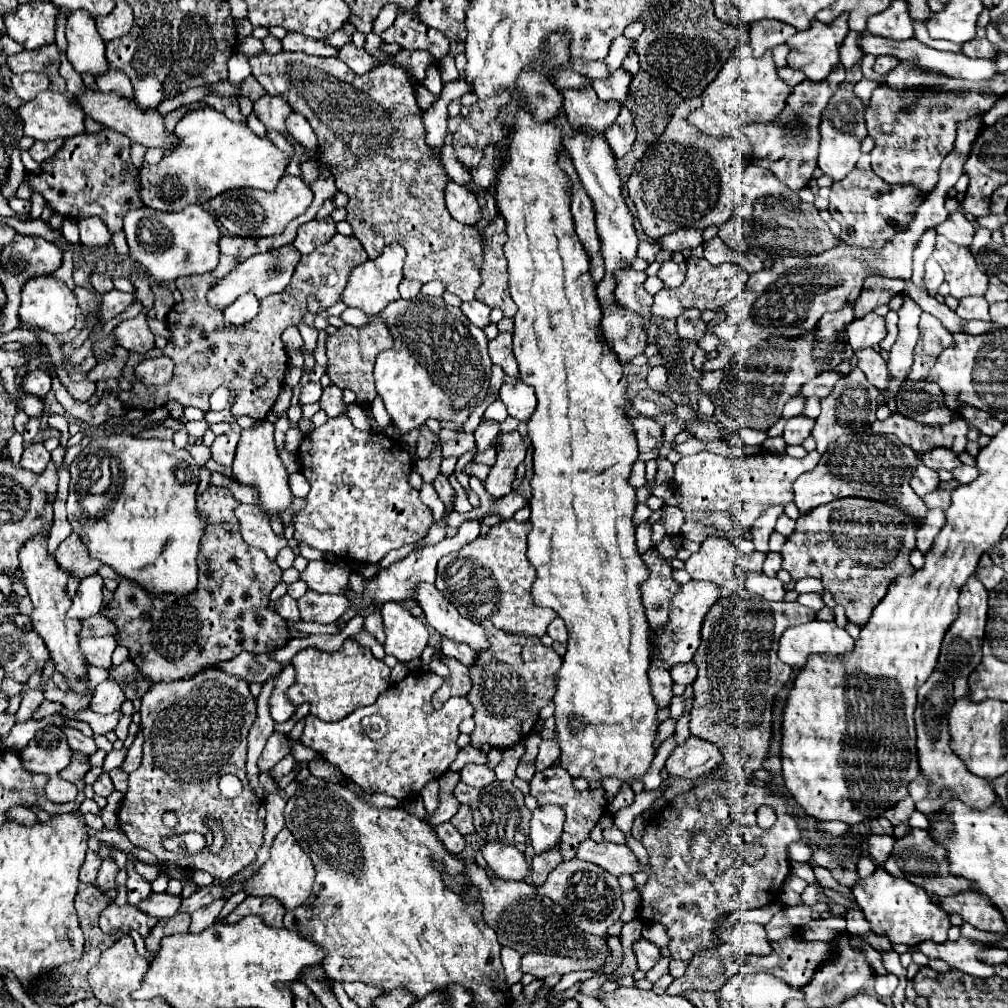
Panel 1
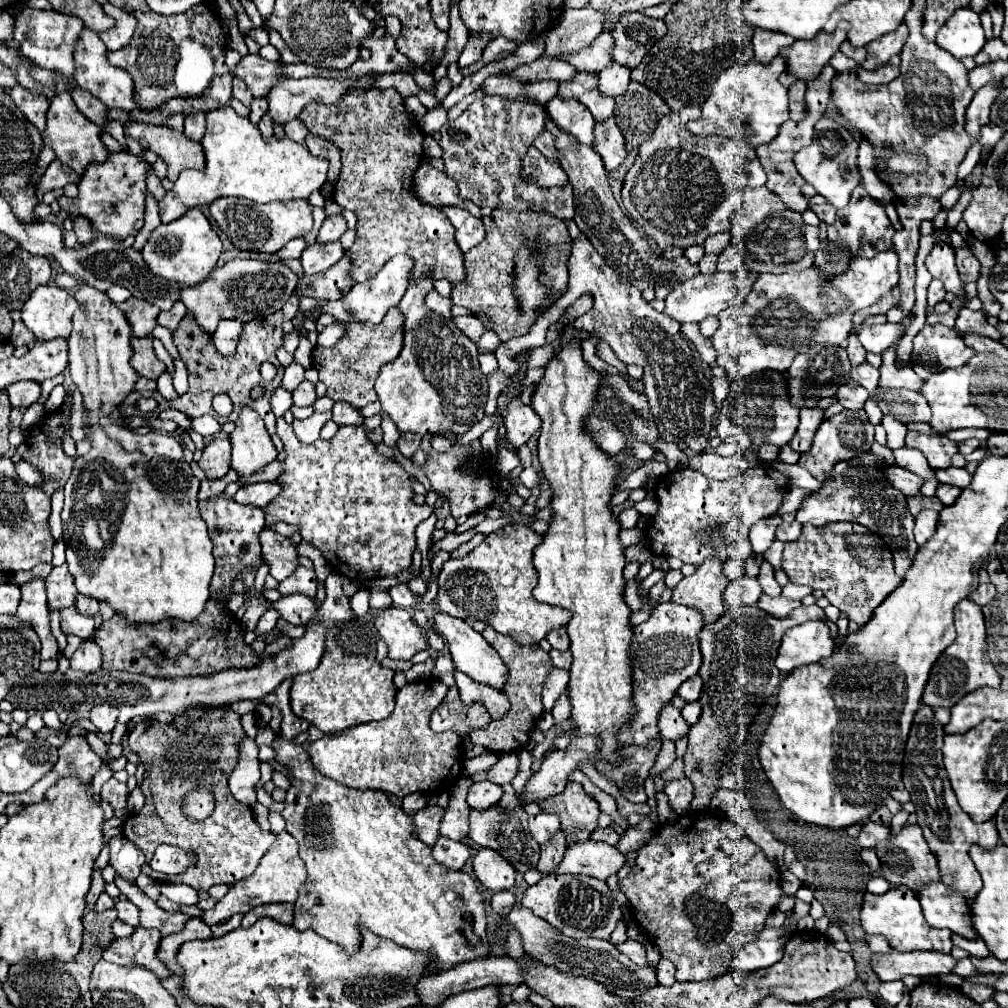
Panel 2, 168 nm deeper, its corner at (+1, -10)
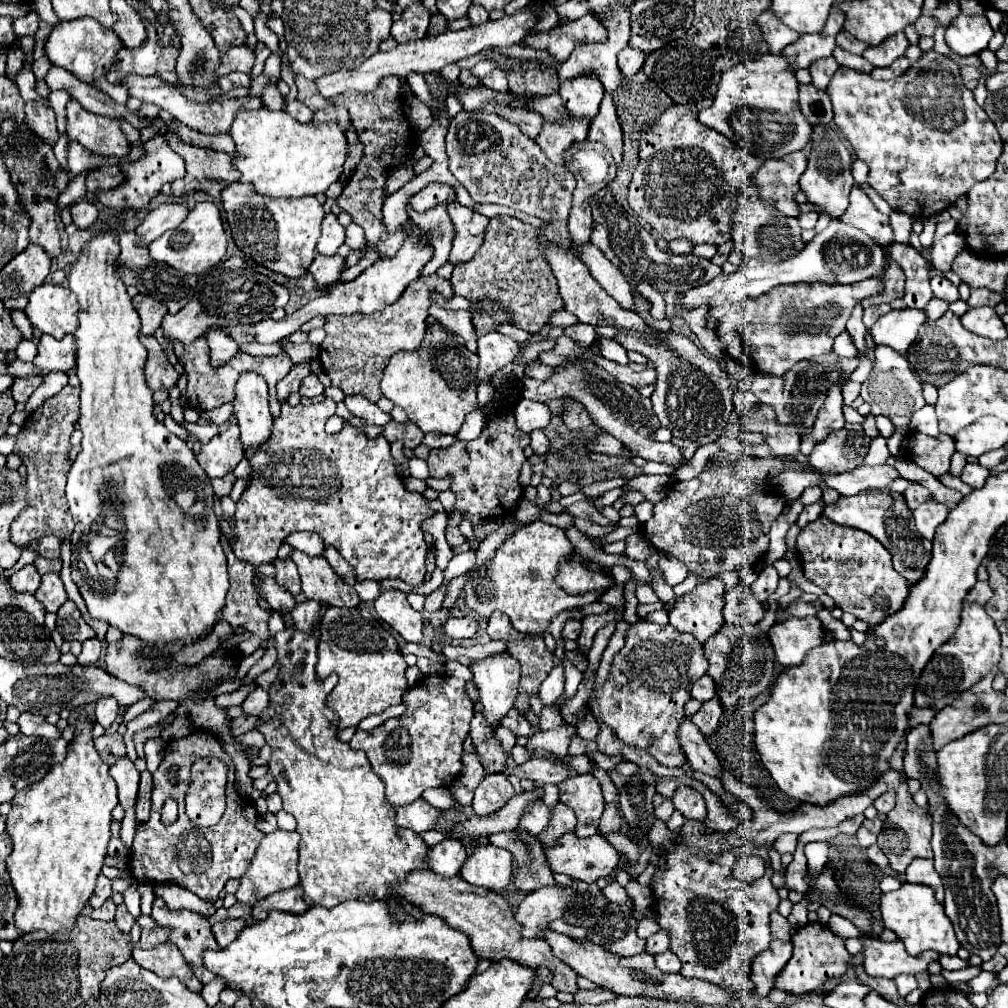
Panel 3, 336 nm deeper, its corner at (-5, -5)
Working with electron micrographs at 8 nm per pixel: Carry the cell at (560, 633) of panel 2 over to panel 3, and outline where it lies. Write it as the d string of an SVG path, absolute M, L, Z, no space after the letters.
M570 618L570 620L566 620L566 624L564 624L562 638L564 638L564 640L578 640L580 630L582 630L582 622L580 622L580 620Z

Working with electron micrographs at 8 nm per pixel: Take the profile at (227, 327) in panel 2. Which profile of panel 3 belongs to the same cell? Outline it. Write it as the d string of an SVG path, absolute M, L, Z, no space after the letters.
M210 328L206 340L208 340L208 348L210 348L212 368L226 364L238 352L238 344L224 332L224 328Z

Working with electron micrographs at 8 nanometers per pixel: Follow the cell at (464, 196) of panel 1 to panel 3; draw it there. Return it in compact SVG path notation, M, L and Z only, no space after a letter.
M452 202L448 206L448 214L450 214L454 230L456 230L448 262L452 262L452 264L468 262L474 256L474 252L482 246L484 228L488 226L488 218L482 214L476 214L474 210L470 210L458 202Z

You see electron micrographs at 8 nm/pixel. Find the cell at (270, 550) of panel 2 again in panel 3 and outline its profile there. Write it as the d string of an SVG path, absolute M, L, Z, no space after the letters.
M294 550L290 558L298 566L302 592L310 600L318 600L328 606L340 606L340 608L358 606L360 598L356 590L338 578L338 574L332 570L326 558L308 556L300 550Z

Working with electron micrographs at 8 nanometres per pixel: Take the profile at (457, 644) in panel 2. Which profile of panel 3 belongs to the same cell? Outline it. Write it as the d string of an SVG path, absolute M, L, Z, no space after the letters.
M498 656L476 660L472 666L474 684L484 704L484 718L490 728L498 728L508 710L514 708L518 696L520 664L514 656Z

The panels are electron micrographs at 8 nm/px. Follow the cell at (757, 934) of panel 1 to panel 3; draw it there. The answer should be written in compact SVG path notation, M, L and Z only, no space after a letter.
M772 940L770 946L752 960L752 980L756 984L754 996L764 998L774 988L774 978L782 972L792 956L790 940Z

